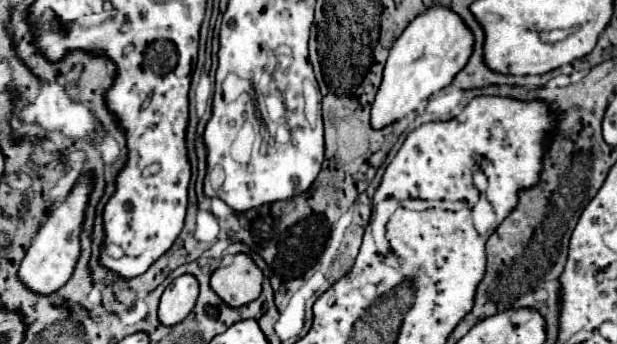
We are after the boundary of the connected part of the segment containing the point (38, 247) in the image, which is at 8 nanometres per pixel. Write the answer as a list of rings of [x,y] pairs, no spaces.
[[[83,175],[73,191],[65,197],[65,201],[47,217],[47,221],[39,227],[39,231],[33,237],[31,247],[25,253],[25,259],[19,265],[17,277],[19,281],[37,295],[51,295],[57,289],[61,289],[69,277],[73,275],[77,257],[79,257],[79,231],[87,207],[87,197],[91,193],[91,177]]]

